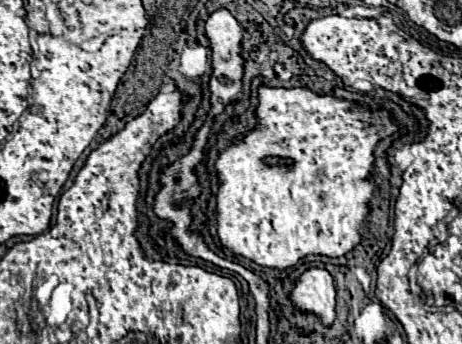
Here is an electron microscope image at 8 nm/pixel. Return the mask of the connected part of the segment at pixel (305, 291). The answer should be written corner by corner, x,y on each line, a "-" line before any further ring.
308,269
294,287
294,303
302,311
318,313
324,325
332,325
336,307
334,281
324,269

